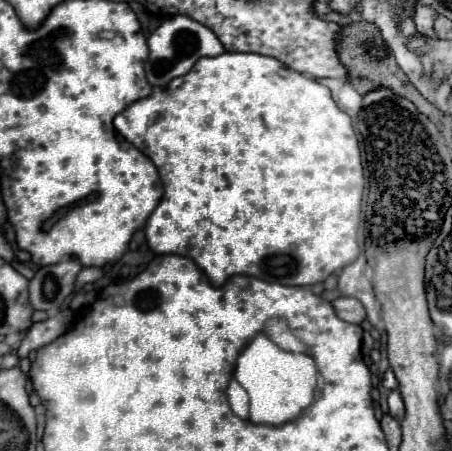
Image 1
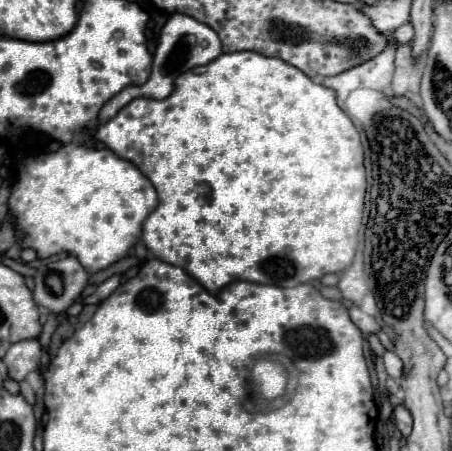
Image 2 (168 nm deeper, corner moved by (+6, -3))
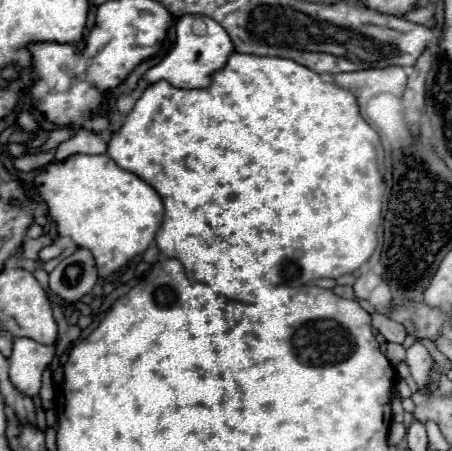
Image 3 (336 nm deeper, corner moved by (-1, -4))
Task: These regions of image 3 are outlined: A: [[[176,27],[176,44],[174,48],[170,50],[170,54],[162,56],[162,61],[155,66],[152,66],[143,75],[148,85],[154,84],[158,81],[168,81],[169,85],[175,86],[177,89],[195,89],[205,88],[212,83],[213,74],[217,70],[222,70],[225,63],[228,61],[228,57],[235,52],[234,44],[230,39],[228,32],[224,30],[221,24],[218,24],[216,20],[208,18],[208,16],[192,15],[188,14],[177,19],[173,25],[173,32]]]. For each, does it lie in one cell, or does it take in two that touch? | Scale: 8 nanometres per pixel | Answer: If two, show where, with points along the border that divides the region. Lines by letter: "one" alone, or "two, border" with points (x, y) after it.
A: one

